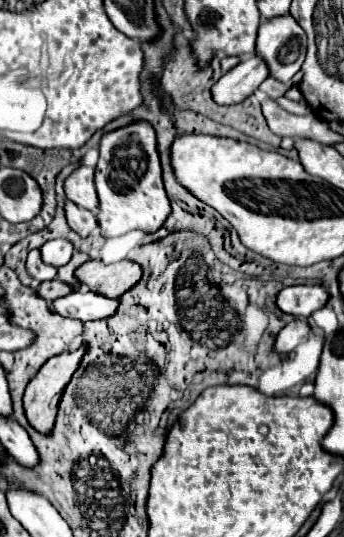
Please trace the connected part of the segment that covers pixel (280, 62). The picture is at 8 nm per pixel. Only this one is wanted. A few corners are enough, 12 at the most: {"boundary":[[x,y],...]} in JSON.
{"boundary":[[293,16],[261,22],[255,54],[287,83],[305,60]]}

